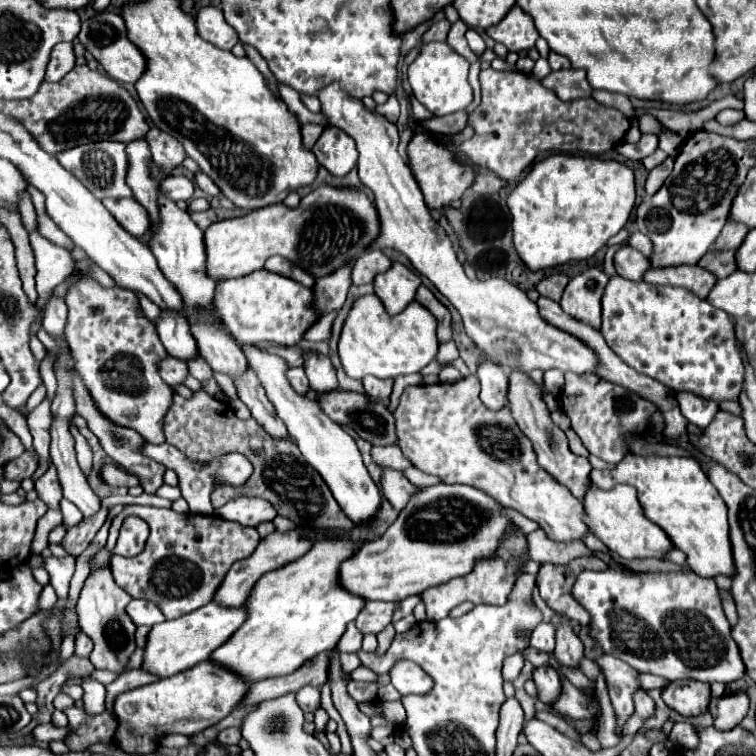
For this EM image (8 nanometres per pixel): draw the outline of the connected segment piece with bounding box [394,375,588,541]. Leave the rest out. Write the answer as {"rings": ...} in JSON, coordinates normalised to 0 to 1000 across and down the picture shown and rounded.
{"rings":[[[627,496],[603,507],[537,512],[521,546],[526,591],[534,604],[585,639],[624,642],[646,652],[664,668],[709,689],[728,713],[770,713],[778,702],[770,665],[712,615],[704,583],[685,567],[675,541],[651,544],[638,536],[632,522],[635,507]]]}

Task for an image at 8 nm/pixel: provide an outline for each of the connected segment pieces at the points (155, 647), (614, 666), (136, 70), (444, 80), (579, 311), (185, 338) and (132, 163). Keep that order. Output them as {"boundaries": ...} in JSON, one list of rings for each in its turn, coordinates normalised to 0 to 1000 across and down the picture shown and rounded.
{"boundaries":[[[[278,795],[275,800],[270,800],[254,811],[246,811],[243,816],[204,827],[196,840],[188,882],[193,888],[209,893],[212,898],[246,888],[246,885],[257,882],[259,877],[278,872],[278,864],[283,864],[291,853],[296,853],[307,843],[307,837],[320,829],[320,824],[325,819],[328,819],[328,811],[325,811],[323,800],[315,806],[307,806],[307,803],[296,803],[286,795]]],[[[796,866],[786,872],[786,877],[794,882],[802,906],[804,919],[815,943],[815,972],[823,975],[823,962],[831,954],[831,948],[839,943],[836,919],[847,911],[844,906],[844,890],[833,880],[825,880],[825,874],[815,874],[810,866]]],[[[127,17],[122,25],[108,30],[108,41],[103,44],[106,57],[114,67],[124,73],[124,78],[135,86],[135,91],[156,110],[177,110],[193,91],[193,78],[185,65],[167,49],[164,25],[156,17]]],[[[558,57],[553,78],[540,89],[540,107],[545,112],[548,128],[577,152],[595,152],[616,144],[624,136],[624,115],[619,110],[622,83],[606,73],[593,57]]],[[[780,353],[772,361],[762,364],[746,390],[743,390],[743,409],[754,417],[759,417],[762,422],[783,430],[783,433],[794,433],[794,419],[796,419],[796,388],[799,380],[804,374],[804,364],[791,356],[791,353]]],[[[212,411],[212,419],[204,425],[209,446],[220,464],[241,478],[251,478],[262,470],[262,456],[251,443],[251,430],[241,414]]],[[[190,184],[172,187],[167,192],[169,202],[169,234],[167,242],[177,255],[177,263],[196,279],[198,295],[206,298],[212,292],[209,284],[209,239],[198,229],[198,197]]]]}

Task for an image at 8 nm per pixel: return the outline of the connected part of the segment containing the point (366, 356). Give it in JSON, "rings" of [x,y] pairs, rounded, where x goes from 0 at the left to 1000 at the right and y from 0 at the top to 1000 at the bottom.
{"rings":[[[479,390],[468,398],[447,451],[450,480],[463,501],[481,501],[481,496],[524,501],[529,496],[553,493],[577,472],[577,467],[577,422],[566,414],[566,409],[548,398],[532,414],[516,419],[497,390]]]}

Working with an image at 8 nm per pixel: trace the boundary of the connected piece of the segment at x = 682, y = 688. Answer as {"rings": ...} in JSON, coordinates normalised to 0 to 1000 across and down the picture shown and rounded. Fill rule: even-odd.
{"rings":[[[926,901],[884,903],[876,917],[878,930],[905,948],[921,948],[937,938],[939,906]]]}

